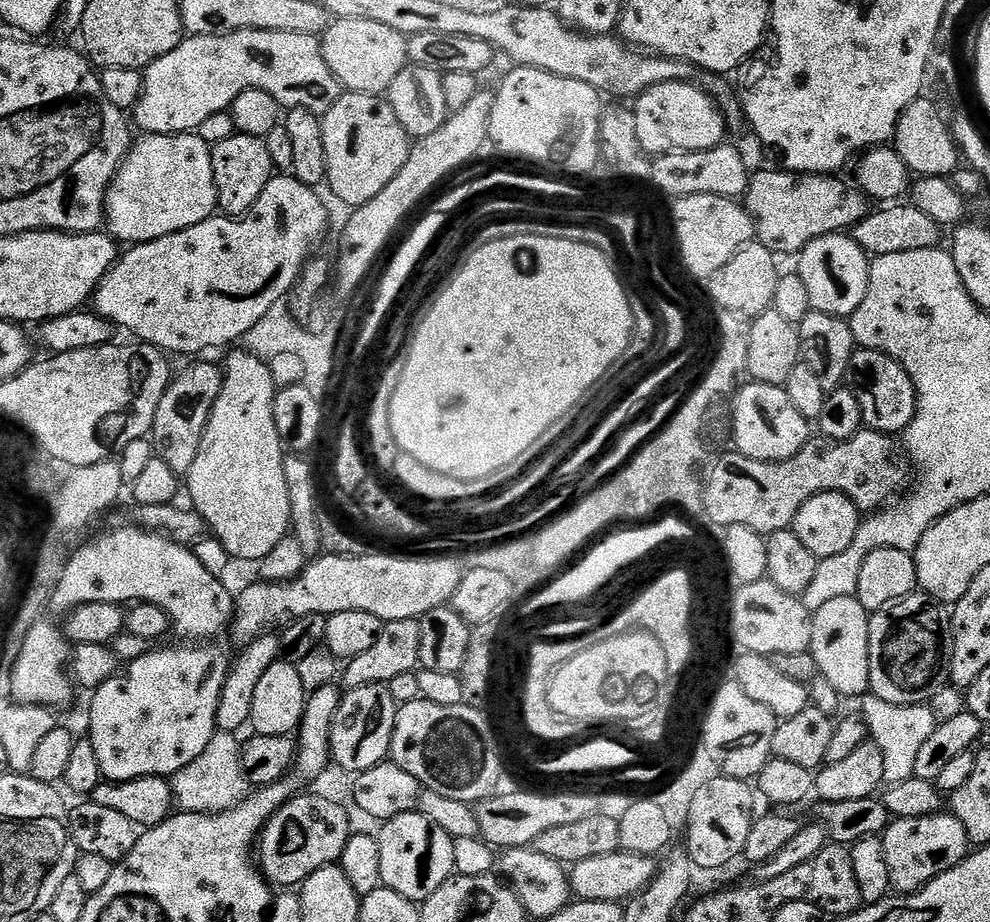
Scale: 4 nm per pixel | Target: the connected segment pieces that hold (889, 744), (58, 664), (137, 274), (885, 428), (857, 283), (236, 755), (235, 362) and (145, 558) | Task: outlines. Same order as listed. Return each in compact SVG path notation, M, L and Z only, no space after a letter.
M871 694L865 695L862 703L862 716L868 725L871 739L878 746L878 750L882 750L884 784L894 785L915 777L914 762L918 762L918 753L921 752L926 738L934 734L938 716L928 709L927 703L895 704Z
M39 620L25 640L20 642L21 652L12 670L11 699L19 704L38 704L44 707L59 708L69 705L74 698L74 684L68 671L72 646L67 635L52 622Z
M276 174L273 175L271 182L266 186L266 190L262 190L262 194L258 198L258 202L254 202L254 206L246 213L244 216L239 218L233 218L230 216L225 216L223 214L213 214L210 219L203 220L202 222L198 222L198 226L190 226L186 230L178 230L174 234L166 234L162 238L158 238L157 240L147 240L144 244L138 244L127 249L128 253L121 255L119 259L117 259L116 263L112 265L111 268L108 269L108 273L103 276L100 280L100 284L96 287L96 295L94 297L94 308L95 311L99 312L100 315L105 316L107 320L111 320L115 322L117 325L120 324L122 327L125 328L128 332L133 332L135 339L137 341L146 343L146 344L153 344L155 348L160 349L161 352L165 354L173 354L172 352L185 352L186 355L192 356L195 352L204 352L207 348L224 348L227 349L229 346L227 344L232 344L235 342L243 341L244 335L247 333L248 330L256 322L262 319L262 317L266 314L270 306L274 304L274 302L278 302L279 299L285 298L295 289L296 282L300 278L300 273L304 270L304 265L308 263L310 257L313 255L312 252L312 244L316 244L319 242L320 239L324 236L324 231L328 228L328 208L324 205L324 200L322 197L319 196L317 189L315 187L309 186L301 182L301 180L296 179L295 176L291 174Z
M857 347L850 358L846 377L852 393L862 406L864 424L873 432L900 434L910 426L916 413L916 387L904 367L877 349Z
M831 232L814 238L798 253L798 260L798 275L810 293L812 311L851 318L862 306L862 298L868 293L870 257L850 234Z
M218 730L210 738L210 746L206 746L206 750L202 750L202 754L198 754L198 758L190 762L190 766L186 766L171 777L174 804L180 812L225 812L229 806L239 804L248 795L250 781L244 774L244 763L240 760L242 744L239 739L237 741L236 739L233 733Z
M247 350L231 352L227 353L228 361L222 364L222 394L218 394L218 402L214 402L214 410L202 434L198 458L194 458L186 474L186 492L192 495L191 507L208 524L211 535L226 546L229 557L263 562L266 554L270 554L270 550L274 550L274 546L289 535L292 526L290 494L287 493L284 473L286 448L275 425L274 406L278 387L265 361Z
M131 526L132 528L112 528L109 532L104 532L101 536L96 536L93 540L88 540L76 553L66 560L65 572L60 576L58 582L58 592L54 594L51 607L64 608L63 610L71 610L79 606L79 604L89 604L90 602L110 602L111 604L123 605L124 600L127 602L143 602L146 604L157 604L166 610L170 617L170 624L173 629L176 628L184 636L193 636L196 640L208 640L211 636L216 636L220 631L229 627L234 611L233 593L228 593L228 588L223 583L221 577L210 574L210 570L206 570L206 566L202 566L202 562L198 562L195 551L191 547L185 546L177 541L169 540L167 536L158 532L149 532L139 526Z

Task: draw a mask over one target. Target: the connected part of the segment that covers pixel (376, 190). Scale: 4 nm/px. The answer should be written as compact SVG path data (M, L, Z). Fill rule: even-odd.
M345 91L335 97L330 110L322 116L322 142L326 145L327 187L332 187L333 194L352 210L361 208L370 198L378 198L394 182L402 166L406 166L410 151L410 137L402 122L398 122L398 114L394 114L383 95L375 92Z

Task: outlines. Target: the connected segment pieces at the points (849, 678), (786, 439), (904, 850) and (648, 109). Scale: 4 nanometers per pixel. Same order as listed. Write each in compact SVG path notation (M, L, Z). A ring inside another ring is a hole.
M855 596L834 598L834 602L826 602L822 610L818 610L812 617L812 646L810 653L816 663L816 671L830 681L841 697L863 697L869 691L870 682L870 613L864 609L862 602Z
M748 382L732 404L732 436L736 439L735 451L758 462L782 462L794 458L808 445L810 439L808 428L810 421L795 408L794 402L790 402L790 394L786 394L784 387L778 384Z
M941 810L932 816L902 817L889 823L882 833L884 849L886 850L886 864L890 866L890 882L897 893L907 894L916 892L924 885L929 884L934 877L941 876L946 870L950 870L956 864L964 861L970 852L970 841L966 826L958 817Z
M670 80L652 84L634 100L637 118L637 140L641 153L649 157L668 152L710 150L725 143L726 117L721 105L707 91L688 80Z

